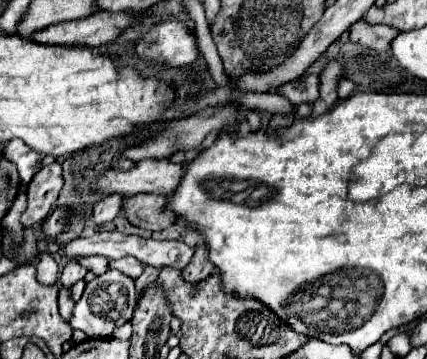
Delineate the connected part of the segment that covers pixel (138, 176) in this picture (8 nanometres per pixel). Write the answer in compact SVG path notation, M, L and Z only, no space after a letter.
M145 159L139 161L131 171L107 171L99 181L99 193L119 193L119 195L137 195L137 193L161 193L171 197L175 187L185 173L183 165L169 163L167 159Z

